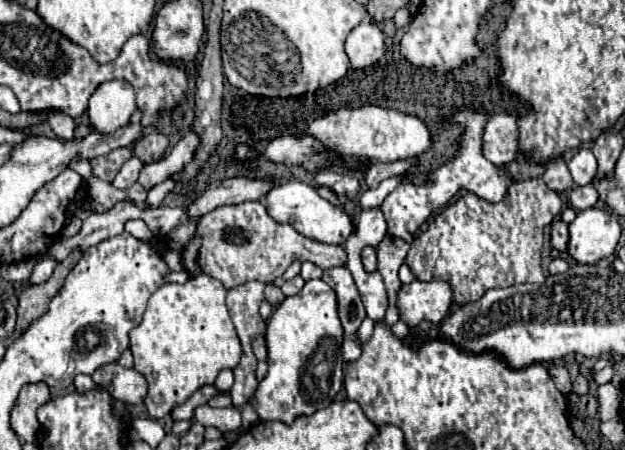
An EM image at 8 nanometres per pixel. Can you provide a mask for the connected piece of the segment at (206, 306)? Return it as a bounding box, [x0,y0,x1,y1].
[130,274,242,420]

